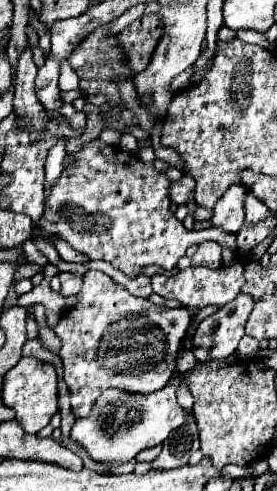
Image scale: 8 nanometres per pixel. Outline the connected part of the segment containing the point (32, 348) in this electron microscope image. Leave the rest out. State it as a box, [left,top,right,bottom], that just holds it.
[22,338,62,374]

